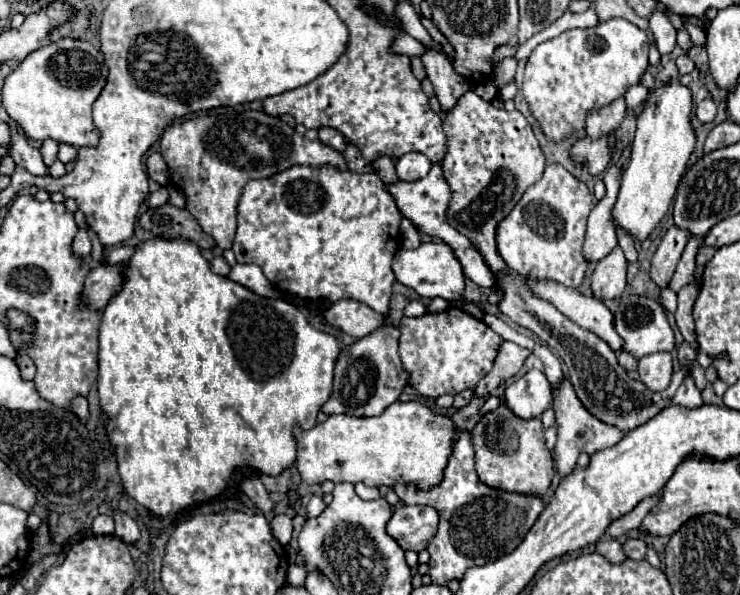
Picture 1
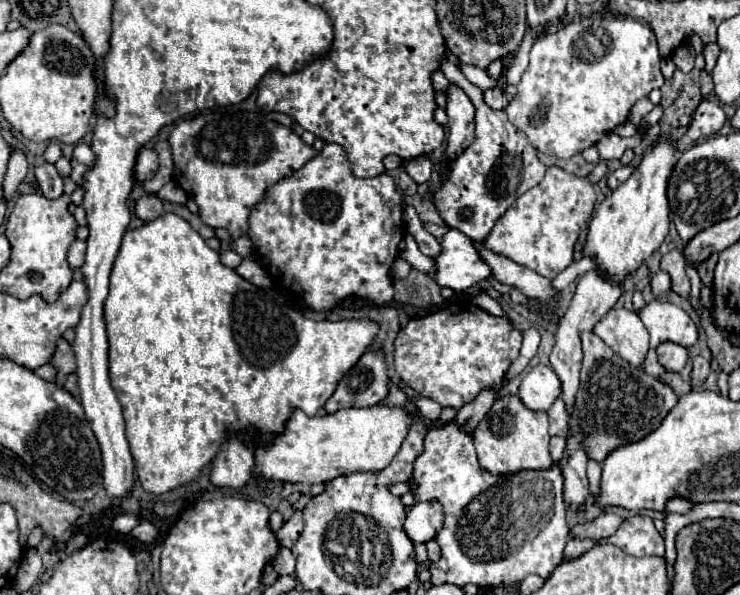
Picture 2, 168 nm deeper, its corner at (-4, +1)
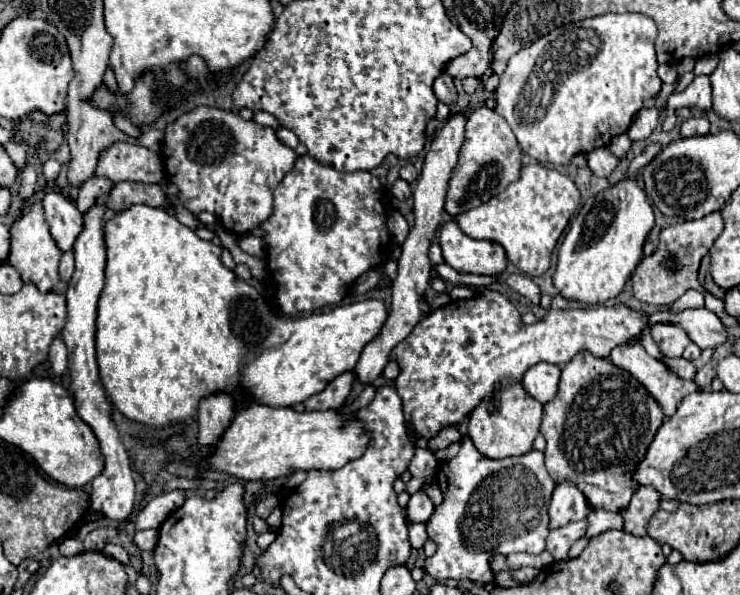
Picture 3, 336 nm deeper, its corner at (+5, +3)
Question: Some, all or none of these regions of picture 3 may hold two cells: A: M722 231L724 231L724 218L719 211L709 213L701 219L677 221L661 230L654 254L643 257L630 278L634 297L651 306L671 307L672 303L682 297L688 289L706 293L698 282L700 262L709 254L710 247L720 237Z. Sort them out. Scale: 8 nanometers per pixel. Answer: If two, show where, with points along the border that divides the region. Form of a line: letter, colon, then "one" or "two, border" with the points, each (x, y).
A: one

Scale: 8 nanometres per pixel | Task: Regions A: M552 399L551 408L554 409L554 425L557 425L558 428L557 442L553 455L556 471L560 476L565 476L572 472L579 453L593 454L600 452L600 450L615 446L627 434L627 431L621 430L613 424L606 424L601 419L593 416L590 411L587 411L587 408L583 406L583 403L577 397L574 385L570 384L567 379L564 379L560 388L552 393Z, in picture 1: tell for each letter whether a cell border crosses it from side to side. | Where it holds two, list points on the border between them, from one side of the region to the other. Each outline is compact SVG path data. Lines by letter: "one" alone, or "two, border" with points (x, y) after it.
A: one

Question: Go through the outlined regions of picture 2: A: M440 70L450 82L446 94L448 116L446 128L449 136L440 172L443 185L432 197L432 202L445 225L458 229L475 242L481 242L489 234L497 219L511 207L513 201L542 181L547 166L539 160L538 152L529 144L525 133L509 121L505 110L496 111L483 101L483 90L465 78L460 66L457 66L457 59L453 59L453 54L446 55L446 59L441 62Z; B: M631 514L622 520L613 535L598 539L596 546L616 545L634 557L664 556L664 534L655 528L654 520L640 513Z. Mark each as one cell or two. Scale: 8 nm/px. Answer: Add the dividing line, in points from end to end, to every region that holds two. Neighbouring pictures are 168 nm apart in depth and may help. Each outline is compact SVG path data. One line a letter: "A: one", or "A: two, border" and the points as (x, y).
A: two, border (450, 84), (455, 84), (472, 103), (475, 128), (474, 138), (447, 166), (443, 179)
B: one

